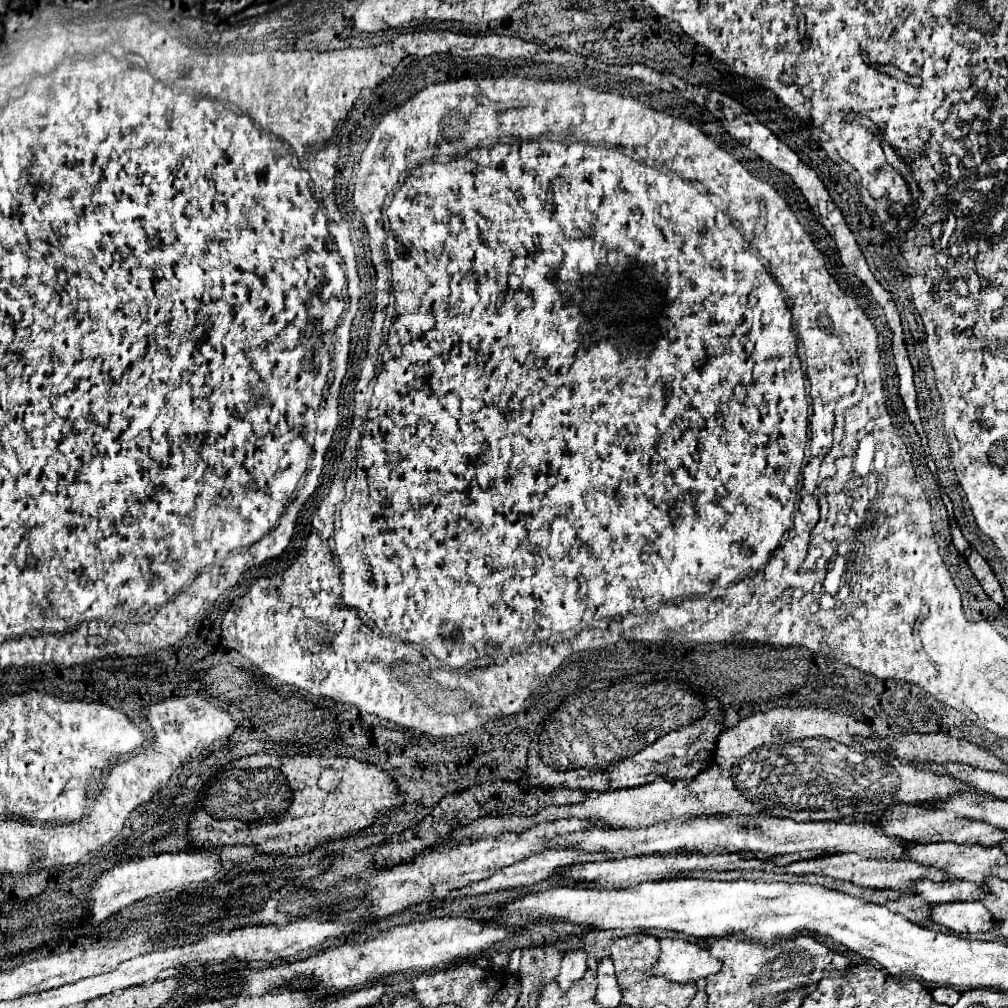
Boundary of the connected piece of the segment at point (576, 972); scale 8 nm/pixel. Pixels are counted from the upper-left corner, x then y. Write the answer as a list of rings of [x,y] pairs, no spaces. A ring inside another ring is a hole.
[[[566,951],[560,971],[556,975],[556,983],[560,991],[568,991],[574,981],[578,981],[586,973],[586,955],[582,951]]]

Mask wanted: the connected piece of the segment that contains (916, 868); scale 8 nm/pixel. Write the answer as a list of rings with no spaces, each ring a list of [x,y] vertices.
[[[848,853],[848,855],[844,855],[844,857],[842,857],[842,861],[836,861],[836,863],[832,863],[832,866],[830,866],[830,856],[836,855],[828,855],[821,858],[815,858],[815,860],[810,859],[791,863],[788,865],[788,873],[795,875],[808,873],[815,873],[816,875],[820,876],[832,875],[834,879],[844,879],[844,881],[850,881],[850,883],[854,883],[854,885],[860,885],[860,887],[872,887],[872,889],[894,889],[894,891],[904,891],[904,889],[910,885],[910,881],[914,881],[914,879],[920,879],[920,877],[926,877],[926,879],[932,879],[932,881],[944,881],[944,879],[950,879],[950,875],[948,875],[948,873],[944,873],[944,871],[940,871],[940,869],[936,869],[936,867],[920,865],[920,863],[916,863],[916,861],[904,861],[904,859],[880,861],[880,859],[866,859],[866,857],[860,857],[860,855],[856,855],[856,853]]]

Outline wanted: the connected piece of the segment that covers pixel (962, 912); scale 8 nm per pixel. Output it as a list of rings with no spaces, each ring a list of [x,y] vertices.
[[[956,901],[956,903],[934,905],[930,921],[936,927],[948,927],[954,933],[990,931],[994,927],[990,911],[978,901]]]

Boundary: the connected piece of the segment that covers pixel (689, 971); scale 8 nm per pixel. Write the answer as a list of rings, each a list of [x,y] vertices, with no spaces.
[[[660,939],[660,957],[652,965],[650,973],[654,977],[664,977],[674,983],[696,983],[698,979],[712,975],[714,971],[720,971],[720,967],[722,967],[720,961],[710,957],[708,951],[704,947],[700,947],[698,943],[690,943],[684,939]]]

